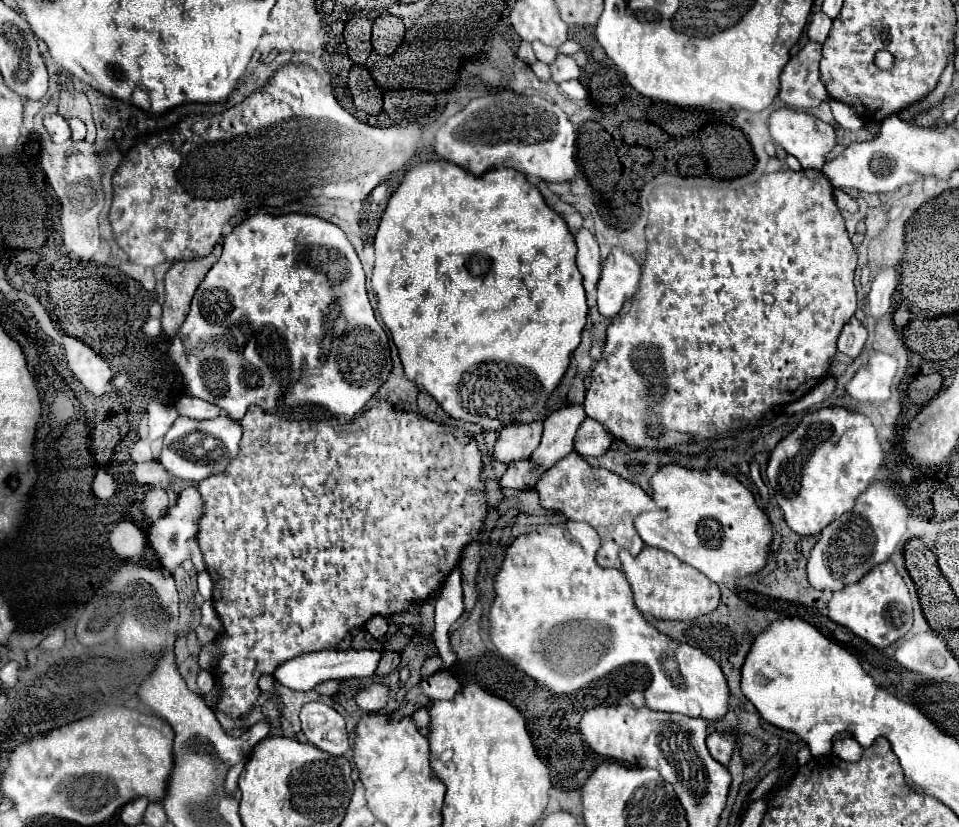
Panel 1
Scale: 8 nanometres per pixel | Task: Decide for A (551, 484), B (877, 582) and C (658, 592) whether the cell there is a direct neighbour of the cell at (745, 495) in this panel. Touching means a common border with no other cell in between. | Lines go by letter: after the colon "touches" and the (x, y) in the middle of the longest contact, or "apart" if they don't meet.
A: touches (637, 532)
B: apart
C: touches (684, 562)

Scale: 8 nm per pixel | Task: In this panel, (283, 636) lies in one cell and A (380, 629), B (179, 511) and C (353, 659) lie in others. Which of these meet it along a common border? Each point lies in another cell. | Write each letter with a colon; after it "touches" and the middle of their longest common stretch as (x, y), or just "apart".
A: touches (375, 616)
B: touches (197, 527)
C: touches (301, 654)

